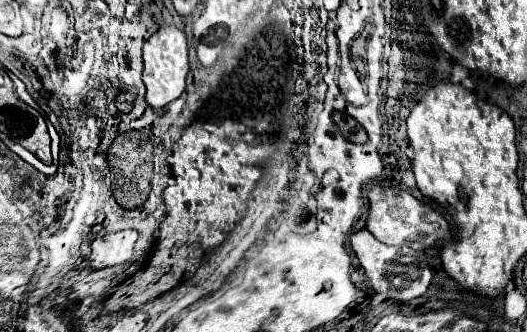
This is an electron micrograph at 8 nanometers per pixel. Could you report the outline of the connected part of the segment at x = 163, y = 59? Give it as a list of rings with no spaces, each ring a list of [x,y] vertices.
[[[163,25],[159,27],[143,45],[143,83],[147,87],[147,103],[153,109],[161,109],[167,103],[175,101],[181,97],[181,93],[185,91],[185,77],[189,73],[189,59],[187,59],[187,37],[181,29],[177,29],[175,25]]]

